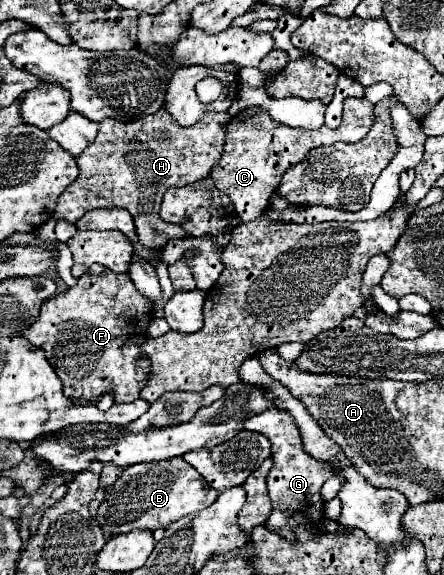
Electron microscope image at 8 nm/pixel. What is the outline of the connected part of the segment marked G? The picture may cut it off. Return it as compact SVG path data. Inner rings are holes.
M264 411L260 415L252 415L252 419L246 419L244 423L246 431L262 433L272 443L272 469L268 473L268 493L272 499L272 515L268 517L266 525L268 529L288 537L296 539L294 529L298 525L304 525L312 529L312 533L320 531L320 519L324 519L324 501L320 499L320 487L326 479L334 475L332 467L324 467L322 463L316 463L300 443L300 431L296 431L296 425L292 423L292 415L286 415L286 411Z

